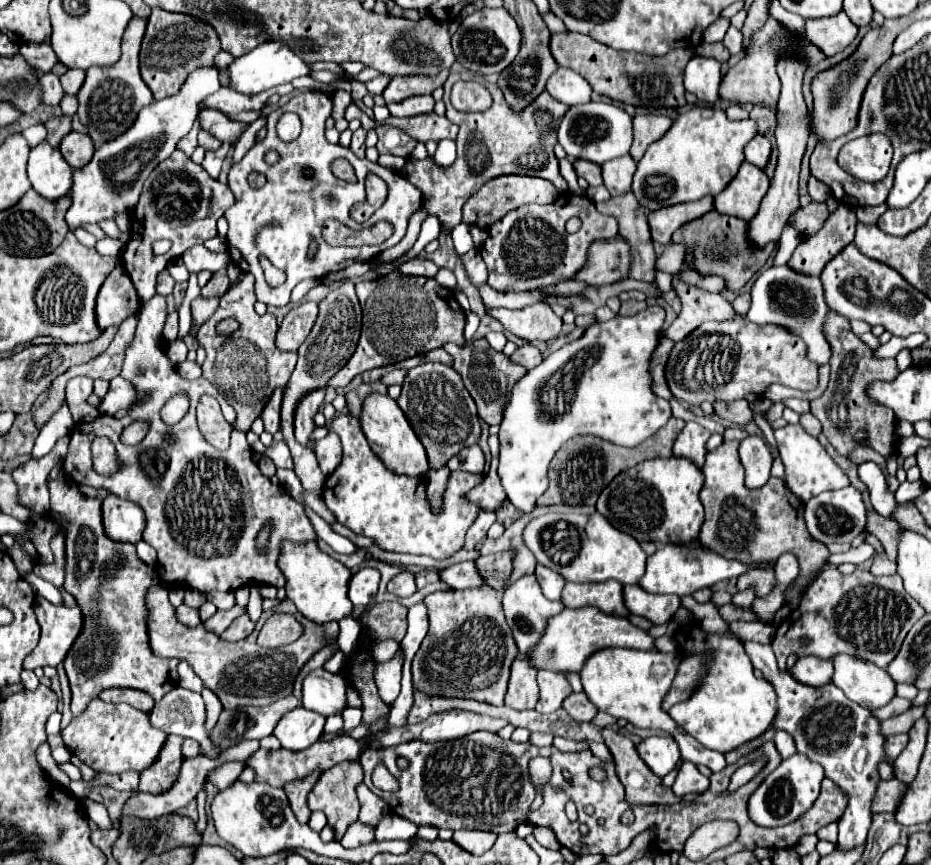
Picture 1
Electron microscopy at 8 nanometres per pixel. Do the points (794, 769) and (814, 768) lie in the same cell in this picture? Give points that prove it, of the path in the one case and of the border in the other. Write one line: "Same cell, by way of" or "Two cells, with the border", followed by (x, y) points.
Same cell, by way of (804, 769)

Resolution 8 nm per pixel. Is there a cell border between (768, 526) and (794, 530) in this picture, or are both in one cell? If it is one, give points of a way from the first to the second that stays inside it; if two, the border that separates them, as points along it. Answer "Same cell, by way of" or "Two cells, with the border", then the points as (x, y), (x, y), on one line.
Same cell, by way of (781, 526)

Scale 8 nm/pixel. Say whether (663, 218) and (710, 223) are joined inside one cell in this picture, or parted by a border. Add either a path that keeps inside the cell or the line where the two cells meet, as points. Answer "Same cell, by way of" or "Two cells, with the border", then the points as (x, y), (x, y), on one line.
Two cells, with the border (671, 242), (672, 235), (676, 229), (683, 227), (684, 223), (699, 219), (708, 211), (714, 209)

